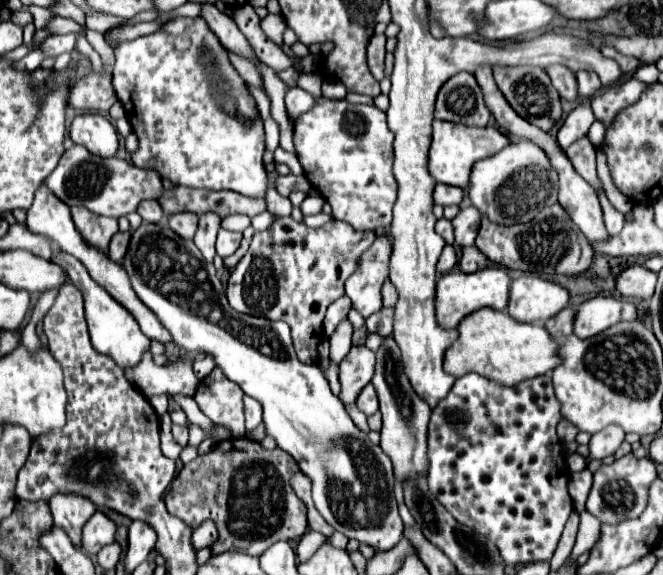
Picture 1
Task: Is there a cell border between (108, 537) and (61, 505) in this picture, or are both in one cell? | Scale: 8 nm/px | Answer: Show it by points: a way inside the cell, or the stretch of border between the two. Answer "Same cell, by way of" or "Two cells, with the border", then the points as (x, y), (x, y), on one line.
Two cells, with the border (81, 549), (82, 528), (98, 509)

